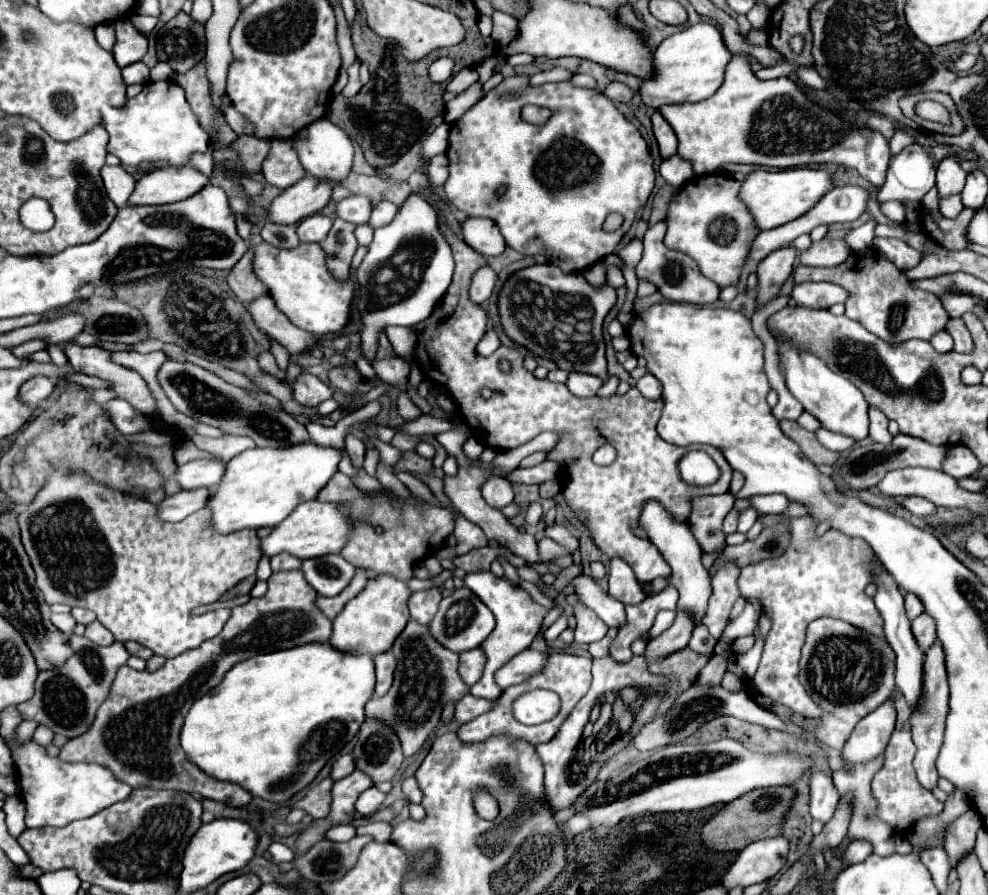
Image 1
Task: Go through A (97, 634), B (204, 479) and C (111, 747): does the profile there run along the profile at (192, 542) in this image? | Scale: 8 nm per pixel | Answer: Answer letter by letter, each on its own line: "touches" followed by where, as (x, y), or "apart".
A: touches (106, 628)
B: apart
C: touches (219, 631)

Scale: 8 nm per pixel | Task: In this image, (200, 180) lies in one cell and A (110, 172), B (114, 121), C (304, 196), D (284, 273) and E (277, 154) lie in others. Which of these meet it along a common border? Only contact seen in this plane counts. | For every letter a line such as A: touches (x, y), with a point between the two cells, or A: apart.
A: touches (131, 191)
B: touches (173, 165)
C: apart
D: apart
E: apart

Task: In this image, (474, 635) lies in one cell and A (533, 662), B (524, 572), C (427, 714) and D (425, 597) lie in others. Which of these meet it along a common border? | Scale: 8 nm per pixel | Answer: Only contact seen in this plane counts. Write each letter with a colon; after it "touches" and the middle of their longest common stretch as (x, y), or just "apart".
A: apart
B: apart
C: touches (440, 642)
D: touches (436, 612)

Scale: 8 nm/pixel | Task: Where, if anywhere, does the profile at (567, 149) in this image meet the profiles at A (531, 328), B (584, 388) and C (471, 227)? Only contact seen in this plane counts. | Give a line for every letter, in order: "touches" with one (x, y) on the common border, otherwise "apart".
A: touches (562, 270)
B: apart
C: touches (495, 224)

